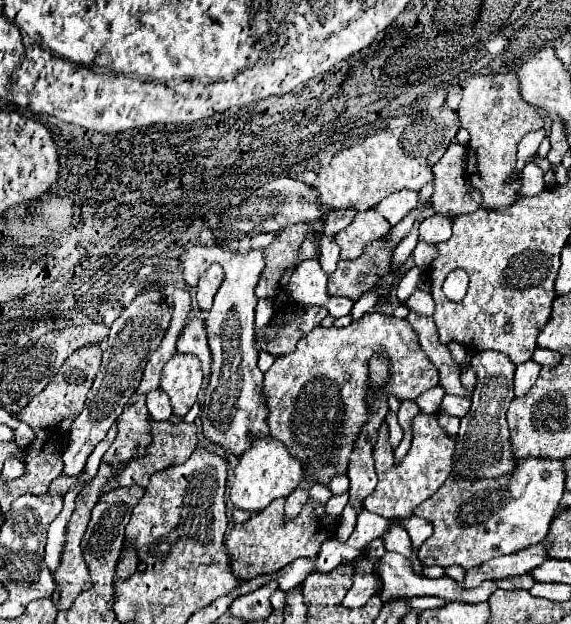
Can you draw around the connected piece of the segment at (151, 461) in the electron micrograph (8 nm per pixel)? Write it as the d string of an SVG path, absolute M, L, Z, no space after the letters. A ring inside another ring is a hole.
M151 420L151 454L131 462L123 476L119 476L121 486L141 486L147 488L151 474L165 470L173 464L183 464L197 444L197 426L195 424L171 424Z

